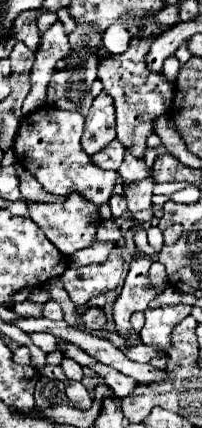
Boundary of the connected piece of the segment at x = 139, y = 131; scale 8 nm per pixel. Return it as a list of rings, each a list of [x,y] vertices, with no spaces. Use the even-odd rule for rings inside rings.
[[[132,36],[130,46],[124,54],[114,54],[108,58],[102,58],[98,64],[98,80],[104,84],[104,90],[110,92],[116,106],[116,132],[118,140],[134,156],[142,156],[146,152],[146,138],[152,134],[154,120],[164,114],[174,100],[174,86],[164,78],[164,74],[146,72],[146,52],[150,48],[154,38],[136,38]]]

